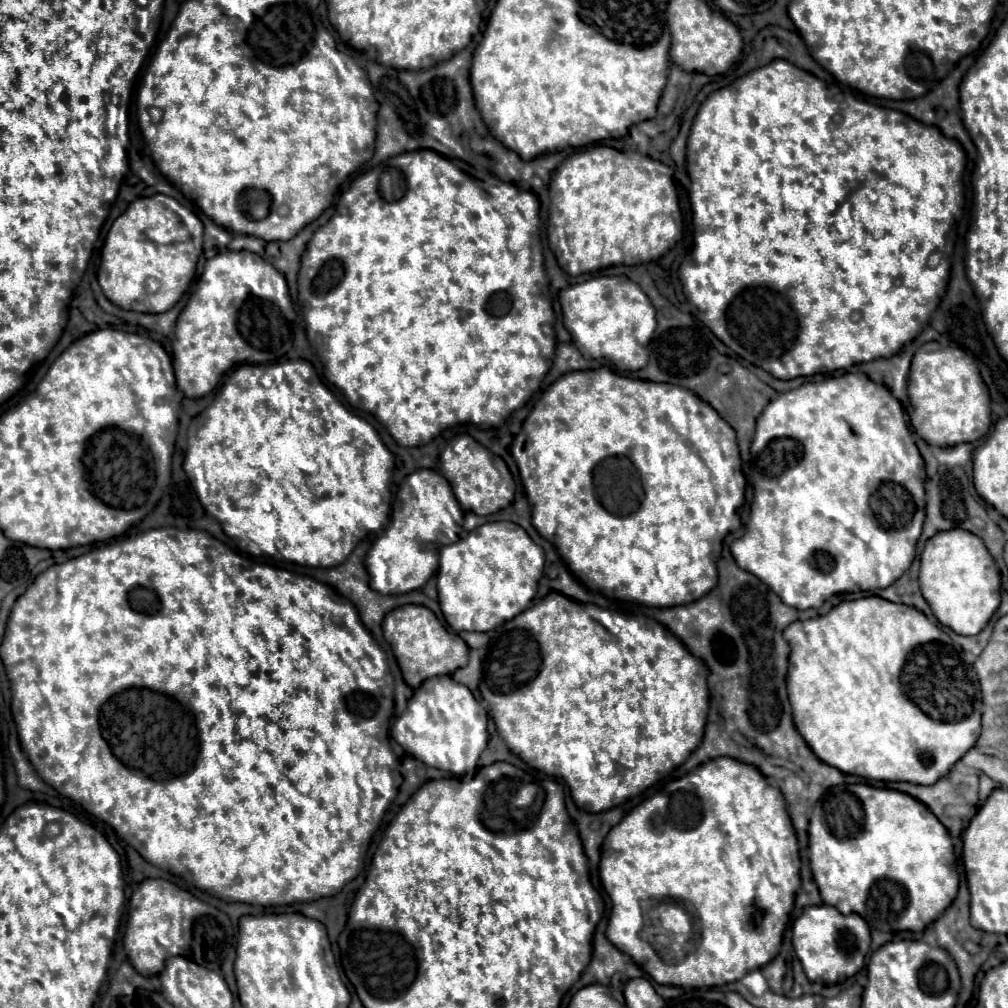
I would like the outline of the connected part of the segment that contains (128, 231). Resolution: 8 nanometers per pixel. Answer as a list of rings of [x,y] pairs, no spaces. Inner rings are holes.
[[[164,194],[138,198],[108,230],[98,270],[104,296],[124,310],[144,314],[170,310],[194,281],[203,233],[203,224],[196,214],[174,198]]]

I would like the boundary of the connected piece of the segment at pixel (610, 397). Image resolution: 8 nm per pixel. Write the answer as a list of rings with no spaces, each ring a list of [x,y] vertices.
[[[608,368],[568,372],[543,391],[541,398],[525,420],[521,432],[514,437],[511,451],[515,461],[518,462],[520,476],[522,476],[522,468],[524,468],[522,482],[524,482],[526,494],[528,494],[528,502],[532,504],[532,524],[546,540],[550,540],[556,546],[556,550],[562,556],[562,560],[566,562],[568,570],[574,572],[574,576],[580,582],[582,582],[582,574],[584,574],[584,578],[592,580],[602,590],[610,590],[620,600],[636,600],[640,604],[658,606],[658,608],[690,604],[690,602],[702,598],[706,592],[710,592],[716,586],[718,572],[716,572],[714,560],[718,560],[718,556],[722,552],[724,536],[728,532],[732,532],[734,526],[740,526],[740,518],[736,516],[736,512],[734,510],[730,512],[730,506],[726,508],[720,500],[724,498],[732,504],[742,504],[746,480],[744,480],[742,468],[740,468],[740,452],[736,446],[736,432],[732,430],[732,426],[728,422],[724,422],[720,418],[720,414],[710,404],[700,400],[694,392],[680,388],[676,384],[656,384],[656,382],[648,382],[648,380],[618,376]]]

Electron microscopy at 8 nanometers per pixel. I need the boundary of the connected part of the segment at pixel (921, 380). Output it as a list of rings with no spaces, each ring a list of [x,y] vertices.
[[[938,342],[924,344],[912,358],[908,395],[912,409],[908,409],[909,421],[916,434],[932,446],[954,446],[962,442],[974,442],[982,438],[990,428],[990,396],[984,380],[980,380],[980,370],[976,362],[959,346],[941,346]]]

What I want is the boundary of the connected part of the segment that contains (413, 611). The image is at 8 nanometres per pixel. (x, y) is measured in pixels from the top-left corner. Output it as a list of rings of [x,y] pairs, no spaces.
[[[416,604],[400,606],[384,618],[382,628],[384,628],[384,638],[392,646],[402,676],[410,688],[418,688],[424,680],[434,676],[448,676],[454,670],[466,666],[468,662],[466,642],[458,634],[448,632],[442,626],[442,622],[436,618],[436,614],[426,606],[416,606]]]

